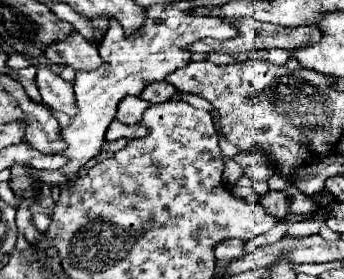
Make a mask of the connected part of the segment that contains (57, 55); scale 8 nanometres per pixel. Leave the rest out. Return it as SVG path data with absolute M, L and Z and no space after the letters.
M71 32L63 40L59 40L59 44L47 46L45 56L53 64L73 66L75 70L95 70L101 66L97 46L79 36L79 32Z

